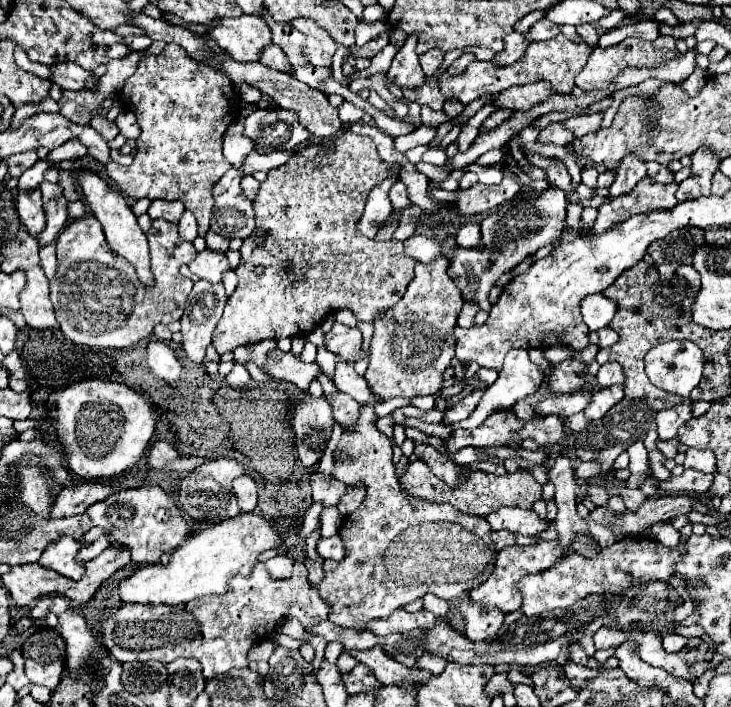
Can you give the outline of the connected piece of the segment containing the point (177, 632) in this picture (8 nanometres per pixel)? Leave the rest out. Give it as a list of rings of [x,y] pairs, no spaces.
[[[264,563],[254,565],[254,573],[248,577],[234,577],[230,587],[224,595],[204,597],[198,601],[190,601],[182,607],[168,607],[168,605],[120,605],[104,609],[106,619],[102,621],[102,637],[104,645],[114,659],[120,663],[124,661],[146,661],[156,659],[160,663],[170,663],[178,657],[190,657],[200,661],[204,669],[204,677],[212,679],[216,675],[228,673],[232,667],[246,667],[248,665],[248,649],[266,639],[284,617],[296,617],[304,627],[320,623],[328,619],[328,605],[320,599],[318,589],[308,581],[308,569],[302,563],[296,563],[294,573],[290,579],[272,579]]]

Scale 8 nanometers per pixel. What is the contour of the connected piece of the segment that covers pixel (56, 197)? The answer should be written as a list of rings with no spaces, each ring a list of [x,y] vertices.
[[[44,181],[40,185],[42,189],[42,199],[44,199],[44,213],[46,213],[46,229],[36,237],[40,247],[50,245],[58,233],[64,229],[68,221],[68,211],[66,211],[66,199],[62,197],[60,185],[58,183],[48,183]]]

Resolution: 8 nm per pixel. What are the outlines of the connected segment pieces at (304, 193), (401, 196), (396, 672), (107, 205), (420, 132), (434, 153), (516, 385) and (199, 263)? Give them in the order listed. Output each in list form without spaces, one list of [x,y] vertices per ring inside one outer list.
[[[348,129],[334,137],[328,147],[318,141],[304,145],[284,165],[268,171],[268,179],[254,199],[256,229],[240,249],[242,261],[236,267],[238,287],[214,329],[212,343],[220,355],[234,351],[238,345],[250,345],[262,339],[306,337],[326,315],[340,309],[350,309],[356,319],[374,323],[376,317],[402,299],[416,265],[414,259],[404,255],[404,243],[392,239],[380,243],[356,233],[356,223],[362,217],[368,193],[388,177],[390,167],[390,163],[380,159],[370,137],[356,135]]]
[[[396,181],[390,189],[390,201],[392,201],[392,207],[398,215],[404,213],[406,207],[410,207],[410,199],[408,199],[408,193],[406,193],[406,185],[402,181]]]
[[[380,647],[366,651],[350,651],[350,655],[354,655],[356,661],[370,667],[382,685],[398,685],[402,679],[412,679],[414,683],[426,679],[426,673],[414,673],[414,669],[408,669],[398,661],[390,659]]]
[[[82,169],[78,173],[78,183],[80,183],[80,191],[84,195],[84,201],[88,203],[90,211],[94,213],[94,217],[102,223],[104,235],[108,239],[108,245],[114,253],[122,255],[126,261],[130,261],[136,267],[136,273],[140,277],[140,281],[144,285],[152,285],[154,277],[150,273],[150,253],[148,253],[148,239],[146,233],[140,229],[136,215],[132,213],[132,209],[128,207],[126,199],[122,197],[120,191],[112,189],[104,179],[100,179],[92,169]]]
[[[422,125],[422,127],[418,127],[414,133],[410,133],[410,135],[396,137],[396,139],[394,139],[394,143],[396,143],[396,149],[404,153],[404,151],[408,151],[408,149],[412,149],[412,147],[428,145],[434,137],[436,137],[436,127]]]
[[[428,149],[422,155],[423,162],[430,163],[430,165],[434,166],[444,166],[447,158],[445,150],[442,149]]]
[[[512,349],[512,351],[508,351],[508,355],[504,357],[504,367],[502,367],[502,371],[500,371],[500,377],[496,379],[496,383],[492,383],[492,385],[484,391],[484,395],[482,395],[478,407],[474,409],[474,413],[472,413],[468,419],[464,419],[464,421],[460,421],[458,425],[452,425],[452,427],[454,427],[454,429],[458,429],[458,427],[462,427],[462,429],[474,429],[474,427],[478,427],[478,425],[480,425],[482,421],[486,421],[486,417],[490,417],[494,411],[498,411],[498,409],[508,409],[508,407],[512,407],[516,401],[520,401],[520,399],[524,399],[524,397],[536,393],[536,391],[540,389],[542,381],[544,381],[544,369],[528,359],[528,351],[526,351],[526,349]]]
[[[210,249],[198,253],[196,259],[188,267],[194,275],[198,275],[200,279],[208,283],[222,283],[222,275],[230,269],[226,255],[210,251]]]

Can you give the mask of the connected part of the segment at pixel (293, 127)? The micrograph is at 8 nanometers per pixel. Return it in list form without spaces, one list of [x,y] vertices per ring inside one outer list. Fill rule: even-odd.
[[[256,109],[244,121],[244,135],[254,141],[260,153],[296,149],[310,139],[306,127],[300,125],[292,109]]]

